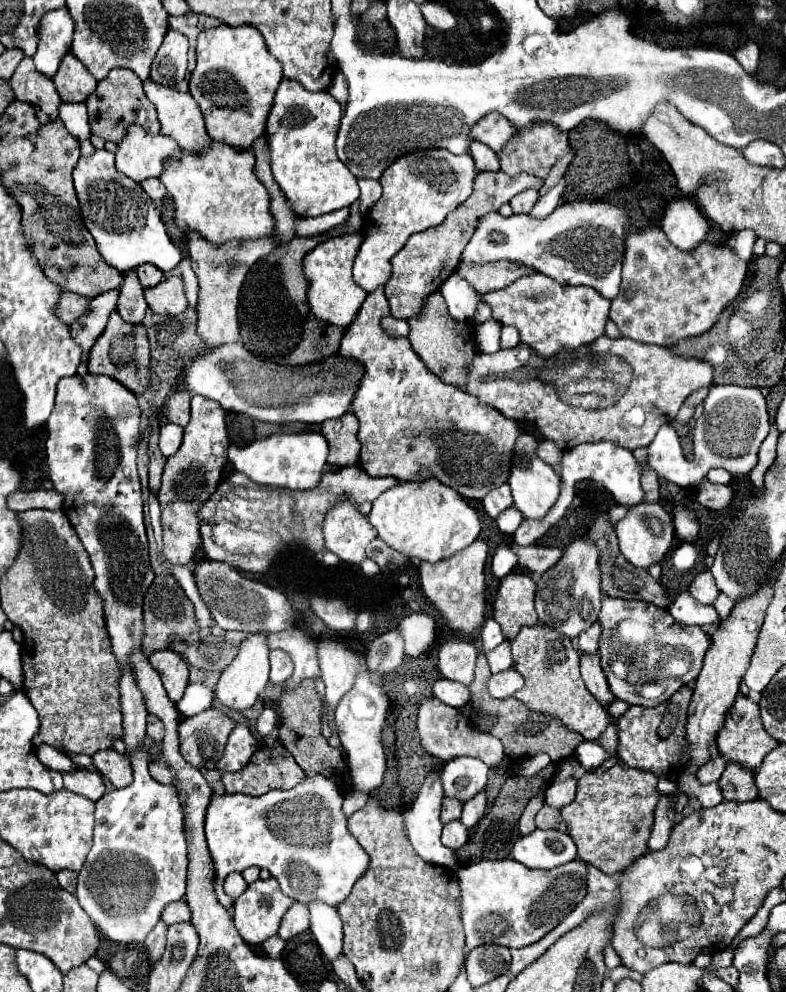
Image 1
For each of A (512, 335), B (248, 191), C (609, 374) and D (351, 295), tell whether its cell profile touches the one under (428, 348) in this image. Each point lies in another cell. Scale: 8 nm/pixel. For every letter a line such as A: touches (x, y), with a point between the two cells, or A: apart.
A: apart
B: apart
C: touches (468, 369)
D: apart

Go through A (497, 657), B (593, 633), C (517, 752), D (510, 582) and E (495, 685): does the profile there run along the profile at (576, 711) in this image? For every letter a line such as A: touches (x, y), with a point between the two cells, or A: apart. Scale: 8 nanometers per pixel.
A: touches (511, 654)
B: touches (576, 648)
C: touches (550, 716)
D: touches (521, 628)
E: touches (523, 680)

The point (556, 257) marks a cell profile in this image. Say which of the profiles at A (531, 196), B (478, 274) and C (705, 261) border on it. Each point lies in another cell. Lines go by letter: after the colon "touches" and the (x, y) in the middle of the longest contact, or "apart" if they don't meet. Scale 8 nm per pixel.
A: touches (520, 213)
B: touches (500, 260)
C: touches (622, 263)

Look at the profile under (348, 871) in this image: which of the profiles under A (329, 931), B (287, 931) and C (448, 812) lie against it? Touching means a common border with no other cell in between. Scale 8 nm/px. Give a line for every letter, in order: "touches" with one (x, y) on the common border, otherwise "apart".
A: touches (322, 902)
B: touches (301, 902)
C: apart

